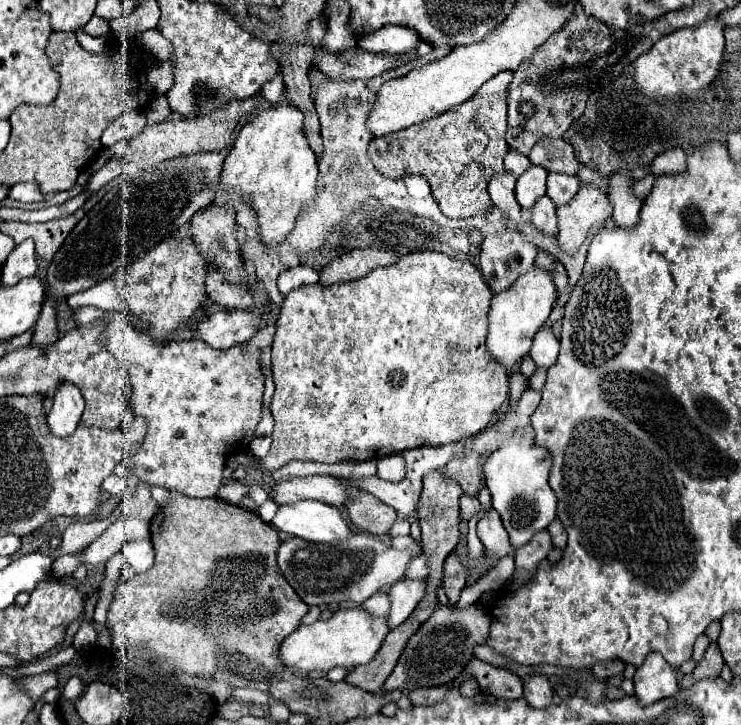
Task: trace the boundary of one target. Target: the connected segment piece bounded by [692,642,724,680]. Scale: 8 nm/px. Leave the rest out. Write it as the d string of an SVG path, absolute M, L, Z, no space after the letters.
M712 642L702 658L700 664L696 664L692 676L694 680L702 680L702 678L714 678L714 676L720 676L720 670L724 666L724 660L722 660L722 654L718 650L718 646Z

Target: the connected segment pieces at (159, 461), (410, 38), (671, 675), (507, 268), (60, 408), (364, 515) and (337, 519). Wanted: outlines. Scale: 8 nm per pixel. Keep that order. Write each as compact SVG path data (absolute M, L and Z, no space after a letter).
M76 308L74 318L78 324L90 324L100 318L110 320L102 336L108 340L110 352L130 372L132 412L146 420L148 432L142 442L142 448L124 460L128 470L138 480L162 486L166 490L178 490L194 498L216 496L222 484L222 460L226 460L228 454L246 452L260 422L264 394L264 372L260 366L260 356L264 348L272 346L274 324L258 328L256 334L244 344L230 346L228 350L216 350L202 340L170 340L166 344L160 344L148 338L148 334L130 326L130 322L126 322L124 312Z
M384 26L376 32L370 32L358 40L358 46L372 54L408 54L416 48L420 42L420 36L416 30L406 26Z
M660 652L648 654L644 664L634 674L634 696L642 706L658 702L678 692L676 672L668 666Z
M516 230L486 236L482 242L480 268L494 292L508 290L518 276L528 272L536 258L536 246Z
M60 384L60 390L56 390L54 406L48 414L50 432L58 438L70 436L80 422L82 410L84 410L84 398L80 390L76 390L76 386L72 384Z
M370 492L356 494L356 498L352 498L352 502L348 502L346 508L352 524L374 536L388 534L396 520L396 510L372 496Z
M318 500L282 504L272 520L272 526L292 536L320 544L342 542L352 534L340 510Z

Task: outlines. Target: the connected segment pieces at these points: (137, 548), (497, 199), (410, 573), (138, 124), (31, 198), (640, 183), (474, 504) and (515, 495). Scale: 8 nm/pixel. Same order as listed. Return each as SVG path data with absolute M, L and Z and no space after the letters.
M142 540L142 542L128 542L122 548L128 564L136 570L136 574L146 572L152 562L154 562L154 550L152 550L152 542L150 540Z
M508 172L496 174L496 176L492 176L492 180L488 184L488 194L490 194L490 200L494 202L494 206L498 206L512 222L524 224L524 222L528 222L528 218L520 218L522 208L514 196L514 184L516 184L516 178L512 178L512 174L508 174Z
M422 554L418 558L412 558L408 568L406 568L406 578L408 580L422 580L422 578L426 578L428 576L428 564L426 562L428 560Z
M124 112L118 118L114 118L114 122L104 130L100 140L108 148L138 136L144 130L144 126L146 126L146 118L142 112Z
M22 182L18 186L12 186L10 198L20 202L42 202L46 196L40 192L40 186L34 182Z
M648 174L648 176L640 178L640 180L634 180L634 182L632 182L632 190L634 190L634 194L636 194L640 200L644 200L644 198L650 194L654 182L656 182L656 176L654 176L654 174Z
M468 496L460 498L460 518L462 520L470 520L480 510L482 510L482 506L480 506L478 498L468 498Z
M532 426L520 430L512 442L496 450L484 464L484 478L492 494L492 504L500 514L514 548L528 542L534 532L544 530L552 518L556 518L556 494L548 486L550 468L552 454L546 448L536 446Z

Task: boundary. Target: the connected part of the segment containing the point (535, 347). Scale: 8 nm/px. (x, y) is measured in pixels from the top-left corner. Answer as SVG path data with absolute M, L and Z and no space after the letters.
M542 326L536 336L534 336L534 344L532 344L532 350L530 350L530 356L534 358L536 366L544 366L544 368L550 368L556 358L558 358L558 350L560 350L560 342L554 334L554 330L550 326Z

